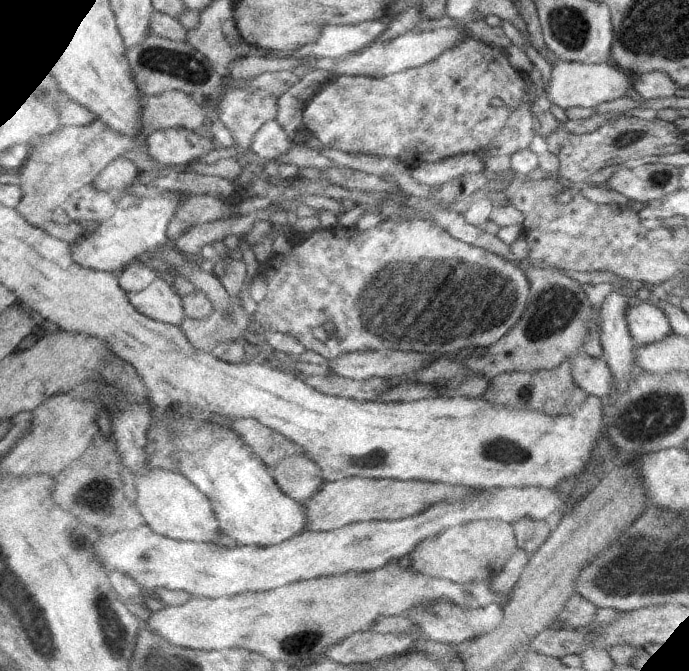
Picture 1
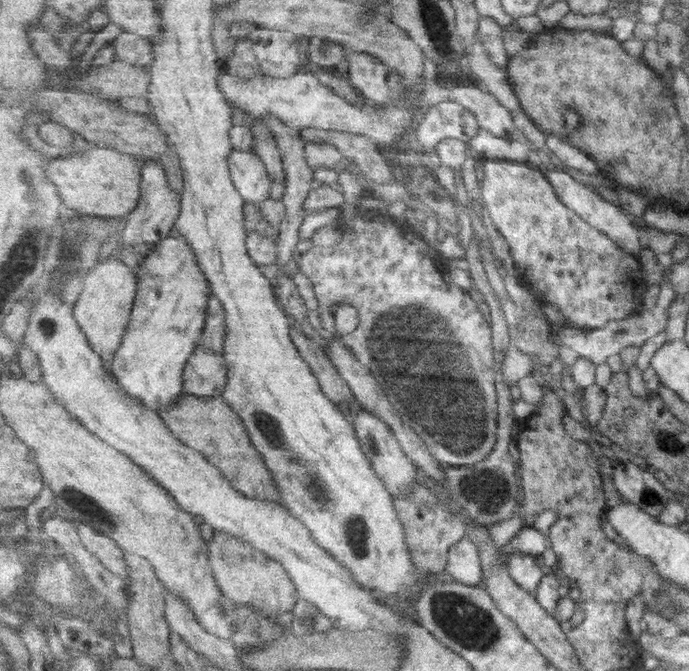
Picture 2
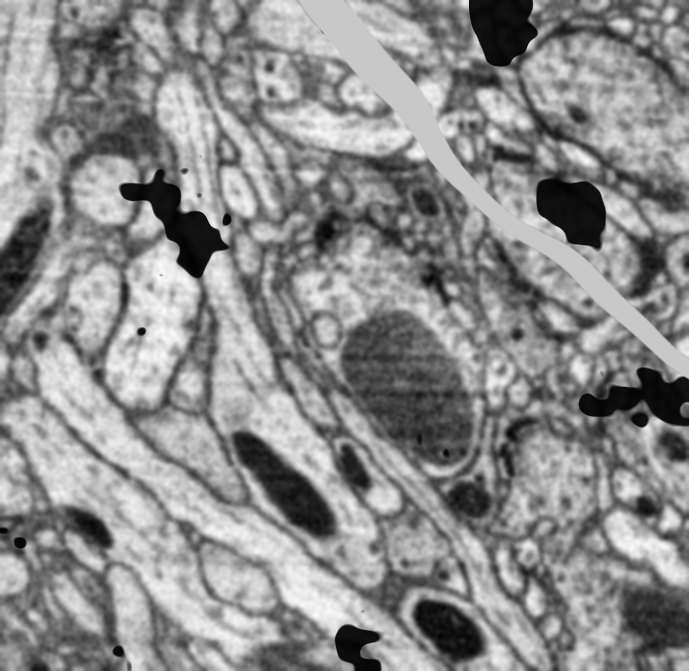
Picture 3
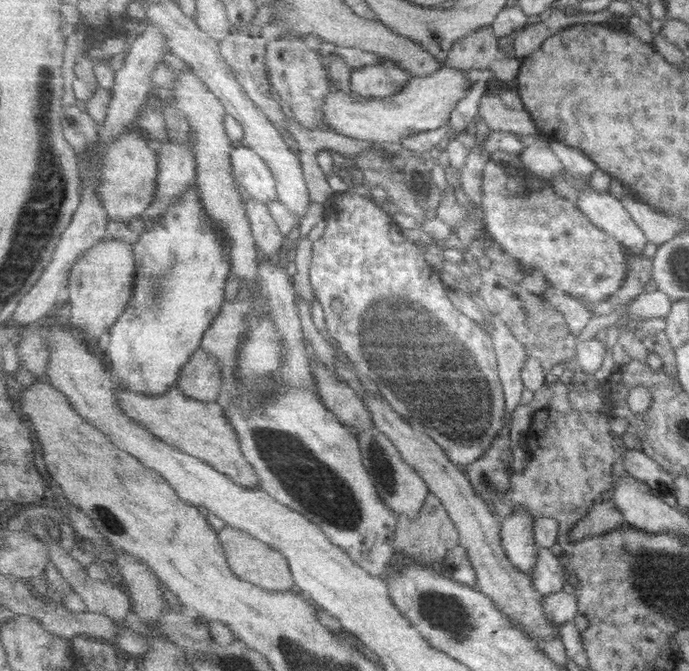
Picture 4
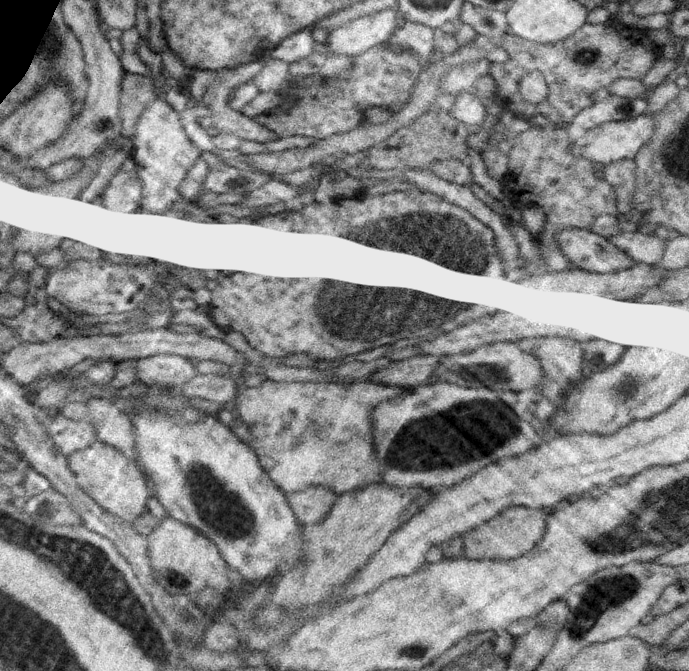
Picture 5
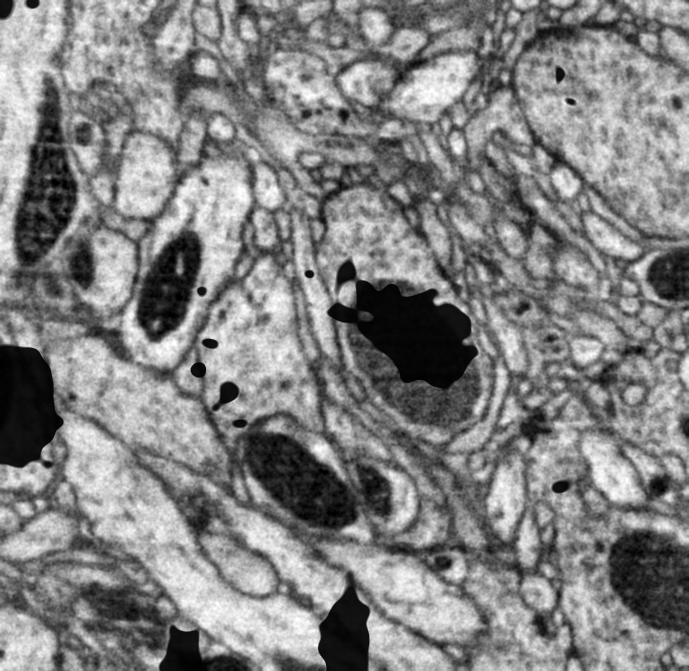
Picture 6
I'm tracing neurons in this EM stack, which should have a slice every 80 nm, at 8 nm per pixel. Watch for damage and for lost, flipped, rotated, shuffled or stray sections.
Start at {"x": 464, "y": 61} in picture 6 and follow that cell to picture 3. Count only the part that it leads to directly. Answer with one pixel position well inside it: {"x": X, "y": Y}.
{"x": 312, "y": 123}

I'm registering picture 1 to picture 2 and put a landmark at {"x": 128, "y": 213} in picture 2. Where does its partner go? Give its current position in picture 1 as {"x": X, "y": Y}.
{"x": 105, "y": 428}

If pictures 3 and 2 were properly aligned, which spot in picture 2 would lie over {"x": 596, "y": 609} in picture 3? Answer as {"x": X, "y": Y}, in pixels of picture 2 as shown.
{"x": 604, "y": 590}

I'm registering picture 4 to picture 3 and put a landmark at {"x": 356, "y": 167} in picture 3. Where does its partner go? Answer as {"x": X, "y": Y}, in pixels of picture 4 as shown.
{"x": 368, "y": 156}

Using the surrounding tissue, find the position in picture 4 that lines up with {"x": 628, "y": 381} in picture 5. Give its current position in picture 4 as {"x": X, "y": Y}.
{"x": 443, "y": 605}

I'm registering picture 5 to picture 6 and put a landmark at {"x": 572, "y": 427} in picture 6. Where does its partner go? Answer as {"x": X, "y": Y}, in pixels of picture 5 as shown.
{"x": 537, "y": 159}

